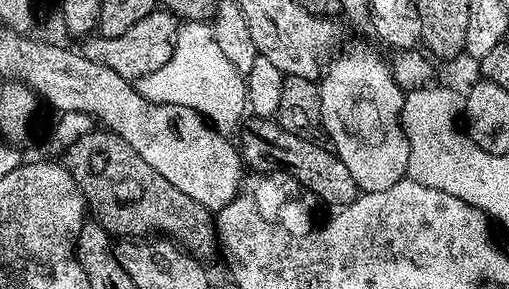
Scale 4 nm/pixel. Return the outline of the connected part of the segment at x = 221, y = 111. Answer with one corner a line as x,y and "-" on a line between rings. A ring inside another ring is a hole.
184,21
177,28
170,59
166,59
158,71
150,71
150,75
139,78
138,88
147,101
159,105
170,103
190,107
213,129
225,135
235,134
245,120
244,111
246,113
248,100
245,76
222,55
222,50
215,41
213,26
203,21

